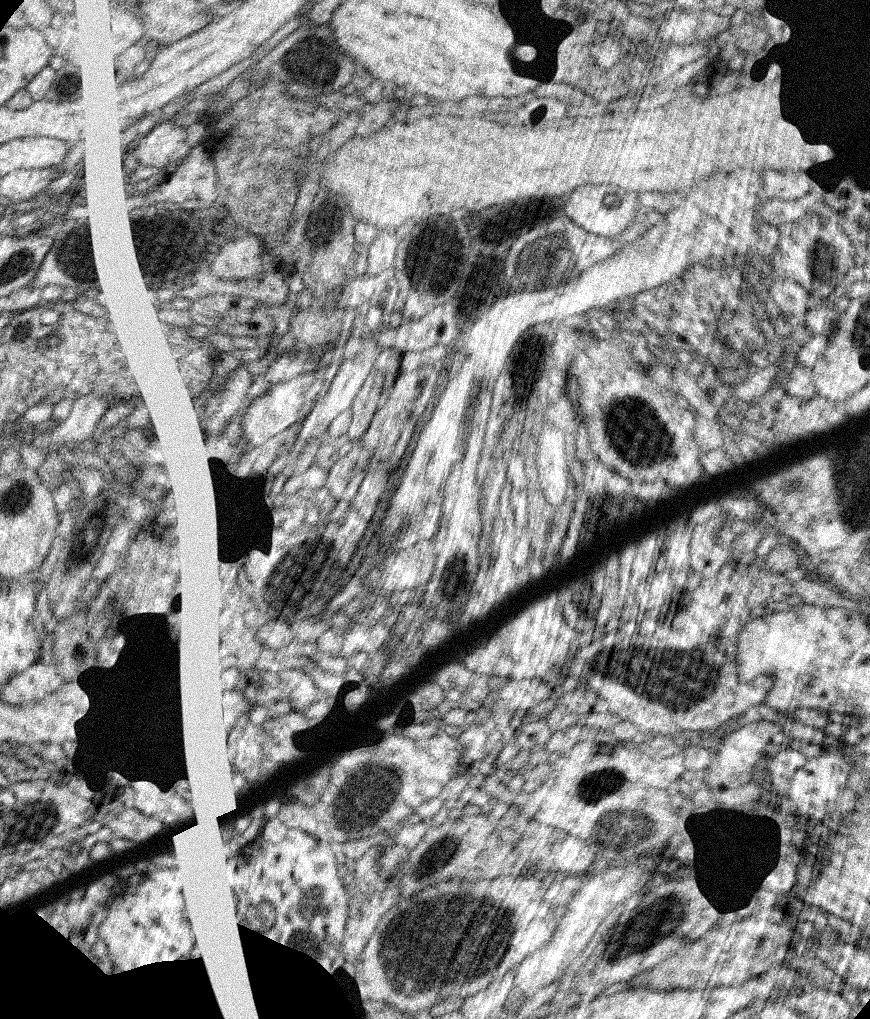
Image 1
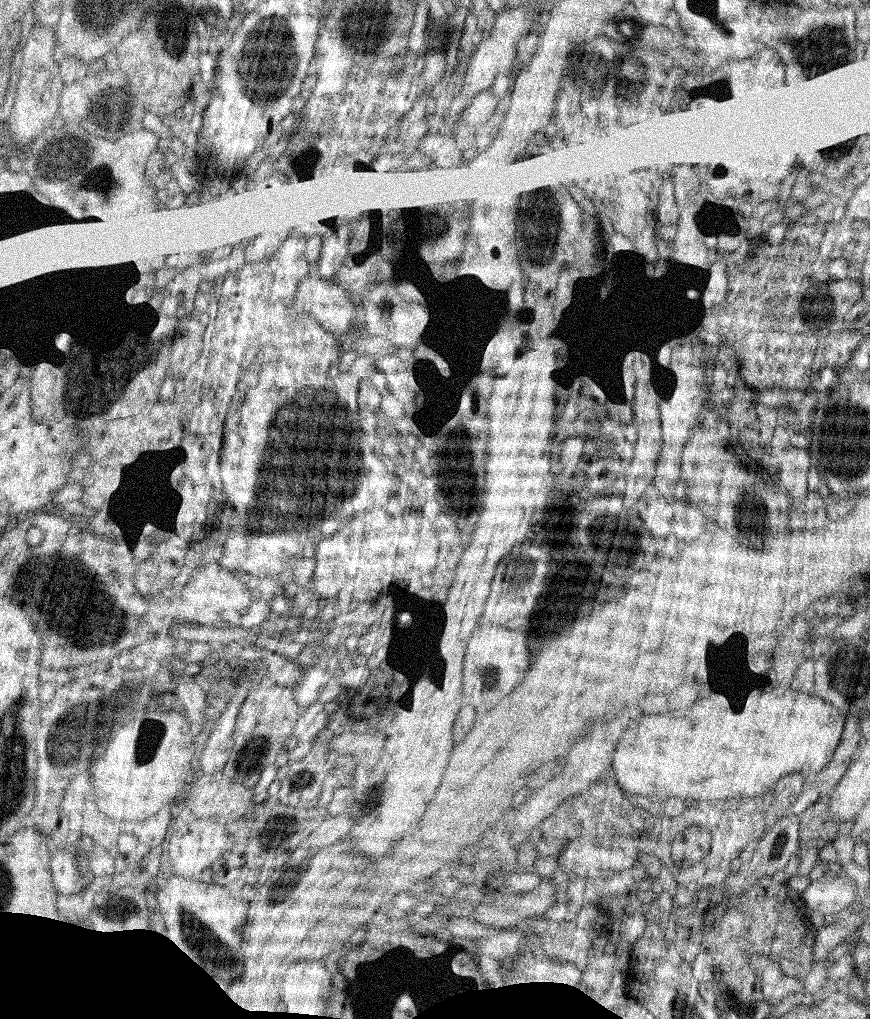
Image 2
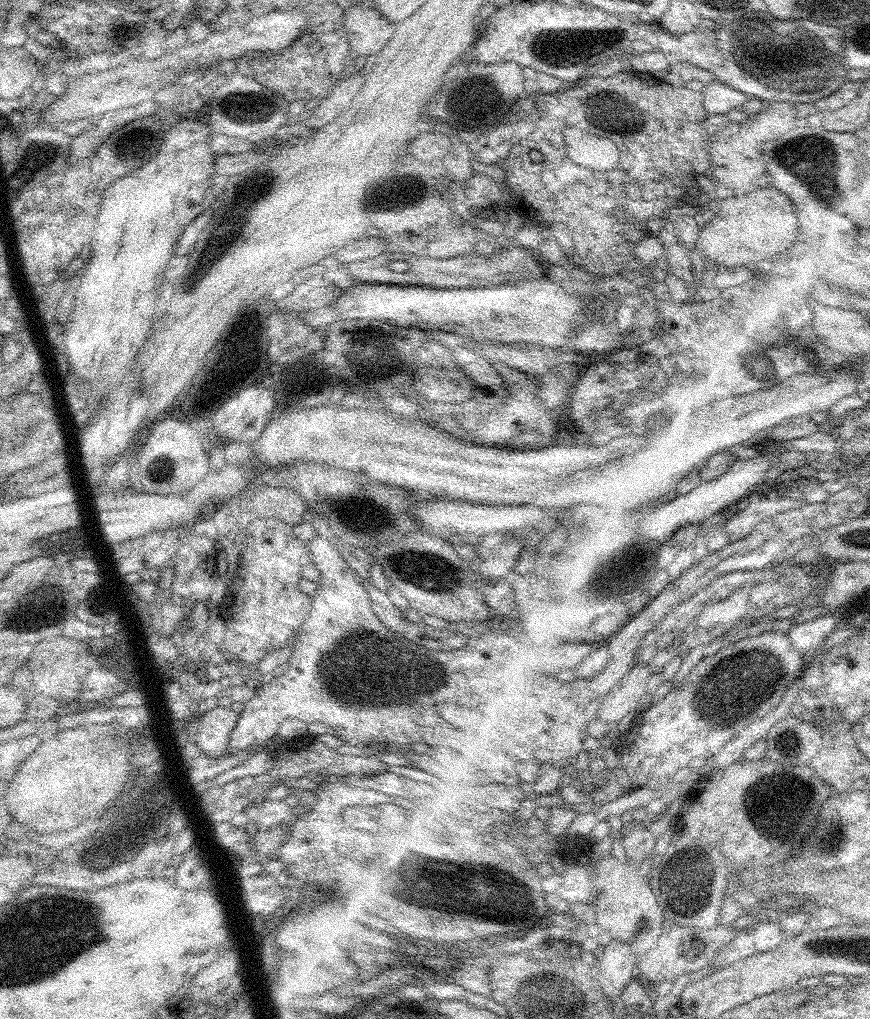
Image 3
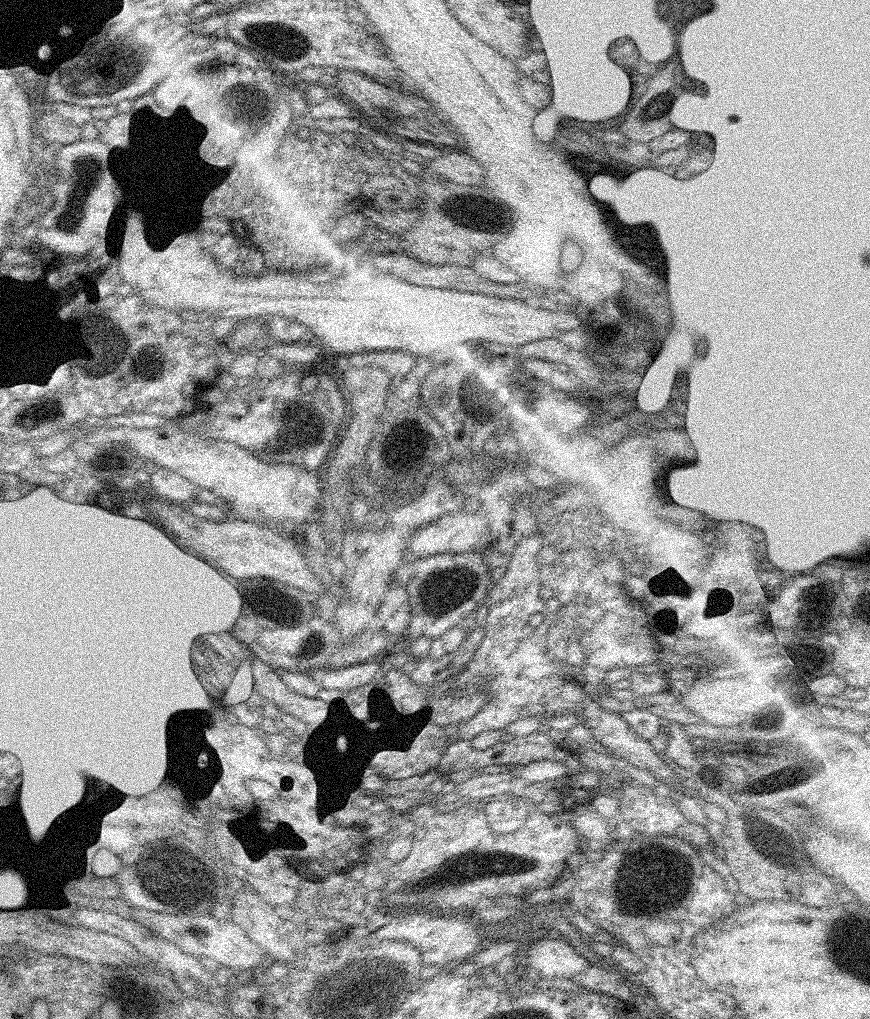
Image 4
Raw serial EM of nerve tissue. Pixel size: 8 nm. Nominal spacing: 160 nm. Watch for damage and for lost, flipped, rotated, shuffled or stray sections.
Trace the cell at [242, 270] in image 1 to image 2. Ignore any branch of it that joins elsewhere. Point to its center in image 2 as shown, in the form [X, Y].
[794, 464]

